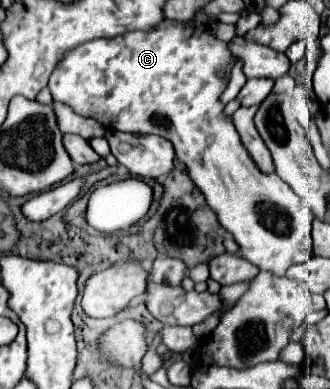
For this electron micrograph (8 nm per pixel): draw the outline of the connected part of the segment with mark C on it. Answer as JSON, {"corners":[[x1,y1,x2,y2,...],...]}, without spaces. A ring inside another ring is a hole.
{"corners":[[164,18,156,28,148,30,148,32,140,32,140,30,134,30,134,32,128,32,128,34,122,34,122,36,116,36,116,38,98,38,98,40,92,40,92,42,86,42,86,44,80,44,78,48,74,50,68,50,62,60,58,60,52,76,50,76,50,92,52,92,52,98,56,102,62,102,66,106,70,106,76,114,80,116,86,116,86,118,94,118,98,120,104,128,108,130,120,130,120,132,132,132,132,134,158,134,166,140,170,140,174,144,174,150,176,150,176,158,178,162,186,168,186,172,190,174,192,182,202,190,208,206,218,214,218,220,220,224,224,224,224,228,236,238,238,246,240,246,240,256,246,258,248,262,256,264,260,270,268,270,276,276,282,276,288,266,292,264,298,264,298,262,306,262,310,256,312,256,312,220,314,220,314,214,310,208,302,206,298,194,276,174,266,174,266,172,260,172,260,168,256,168,256,162,248,156,248,150,244,148,244,144,240,142,240,136,232,124,232,118,226,116,224,112,224,102,220,100,222,92,226,90,228,86,228,80,222,76,222,74,228,74,234,66,234,60,236,56,230,52,228,48,228,42,222,42,218,40,212,30,208,26,200,26,196,24,194,20,186,20,186,22,178,22,178,20,168,20]]}

